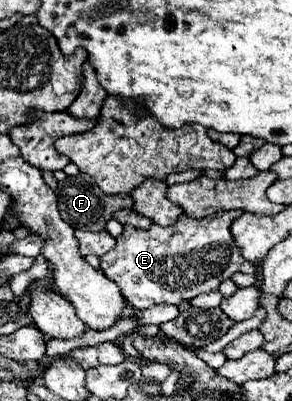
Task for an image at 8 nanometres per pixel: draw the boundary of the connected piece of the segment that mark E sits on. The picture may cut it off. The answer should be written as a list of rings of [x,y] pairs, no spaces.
[[[221,211],[219,215],[215,213],[197,221],[181,215],[169,227],[151,225],[147,231],[125,227],[123,235],[117,237],[115,249],[99,257],[101,271],[119,285],[127,305],[135,311],[149,309],[157,303],[179,305],[199,293],[217,291],[219,283],[233,273],[257,273],[257,265],[243,259],[229,233],[233,219],[241,213],[243,211]]]

